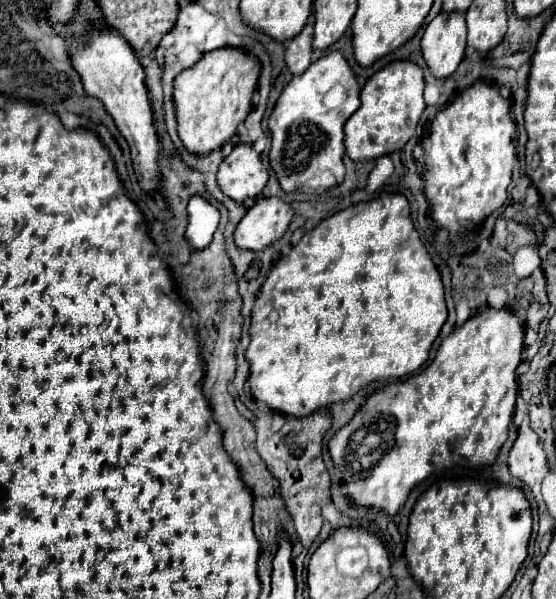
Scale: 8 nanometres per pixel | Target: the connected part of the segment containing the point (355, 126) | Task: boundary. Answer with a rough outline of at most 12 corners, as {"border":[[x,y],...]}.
{"border":[[390,61],[344,125],[346,155],[402,149],[426,107],[424,73]]}

